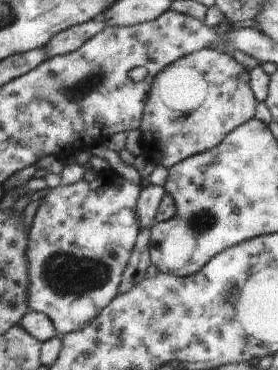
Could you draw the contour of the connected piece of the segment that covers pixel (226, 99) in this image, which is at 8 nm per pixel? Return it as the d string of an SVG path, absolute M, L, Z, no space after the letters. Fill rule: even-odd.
M205 48L172 62L152 80L147 102L143 111L139 130L144 153L152 155L152 161L170 169L174 164L188 157L217 147L218 137L227 137L236 127L243 125L255 116L256 97L250 87L249 72L239 65L232 54L220 53Z

